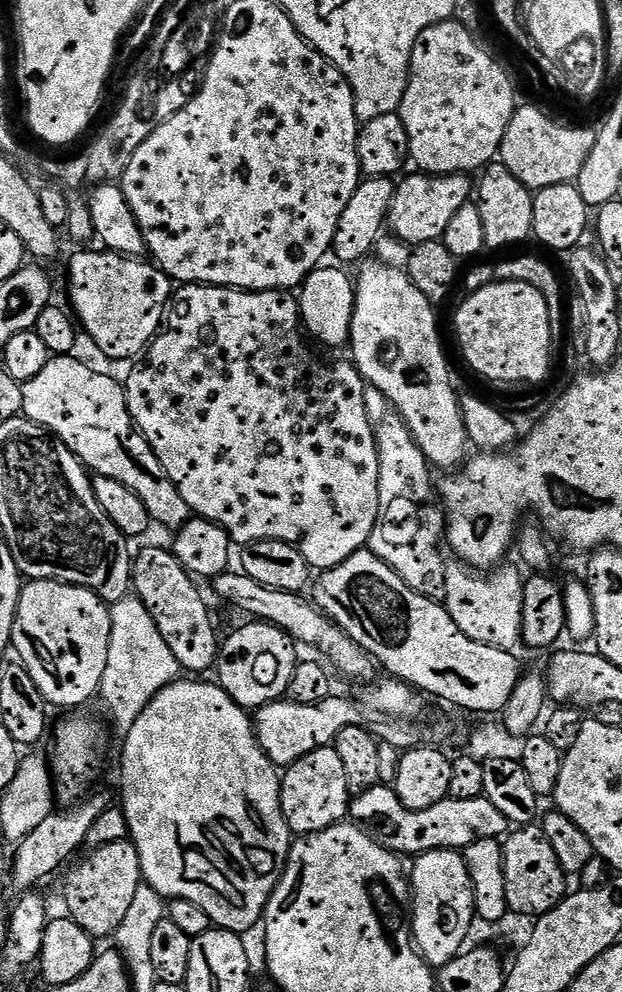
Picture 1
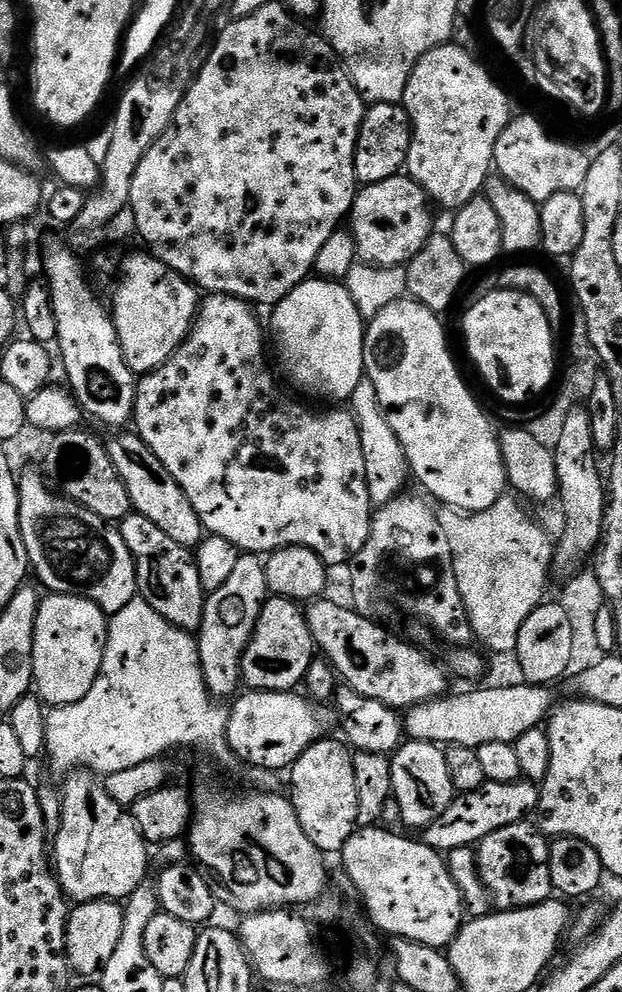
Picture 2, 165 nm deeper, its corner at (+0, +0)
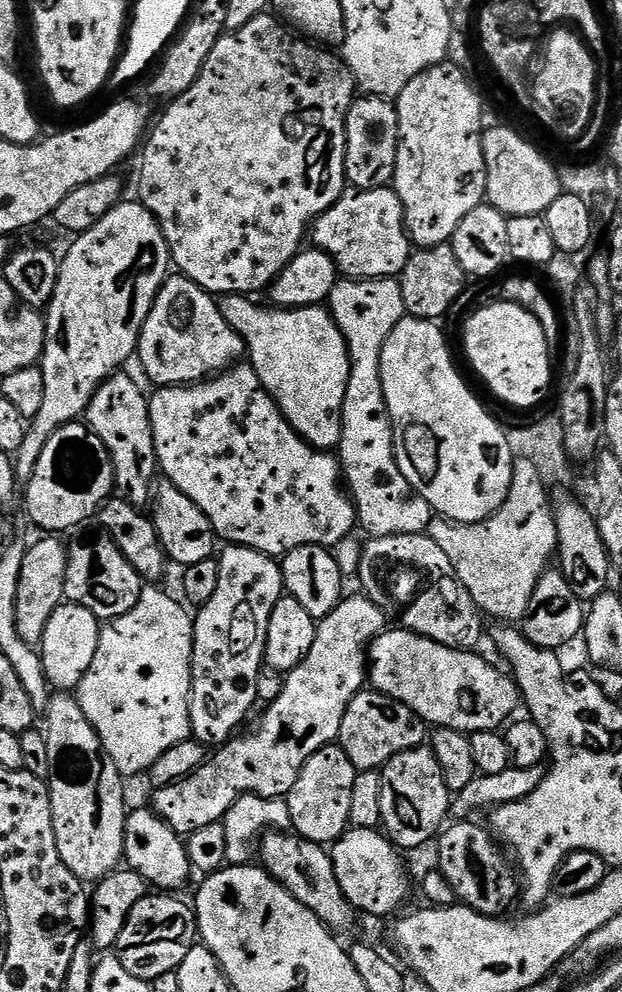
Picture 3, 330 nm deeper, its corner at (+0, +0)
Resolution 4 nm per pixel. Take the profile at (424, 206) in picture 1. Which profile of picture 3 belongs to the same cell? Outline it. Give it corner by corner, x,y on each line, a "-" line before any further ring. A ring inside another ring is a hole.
391,187
375,188
374,190
345,191
338,203
330,206
314,221
310,229
310,240
313,240
319,251
327,253
335,262
339,275
353,280
387,280
399,277
412,257
414,245
408,235
408,225
404,223
404,207
400,196

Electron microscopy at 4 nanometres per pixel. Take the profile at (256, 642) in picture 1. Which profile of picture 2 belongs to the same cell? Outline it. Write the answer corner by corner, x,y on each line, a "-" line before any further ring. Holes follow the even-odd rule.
269,595
258,614
254,634
242,654
241,681
258,692
290,692
305,683
316,643
312,641
305,609
285,596

